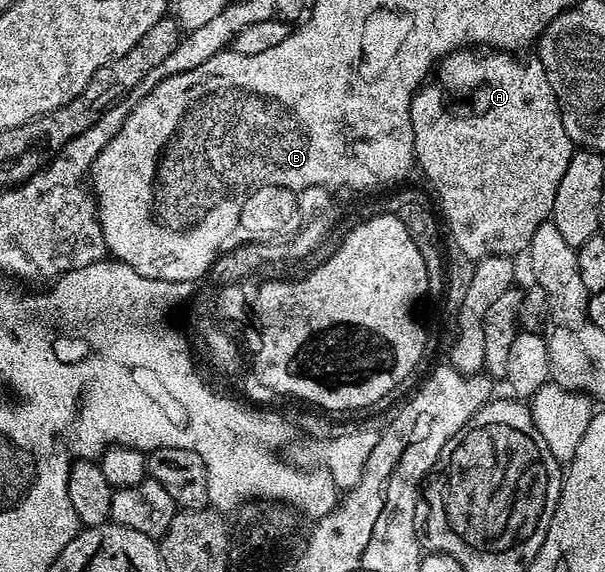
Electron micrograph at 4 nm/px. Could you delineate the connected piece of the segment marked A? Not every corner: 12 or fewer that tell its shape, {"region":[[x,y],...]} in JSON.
{"region":[[459,51],[410,104],[475,263],[529,250],[576,151],[537,59]]}

